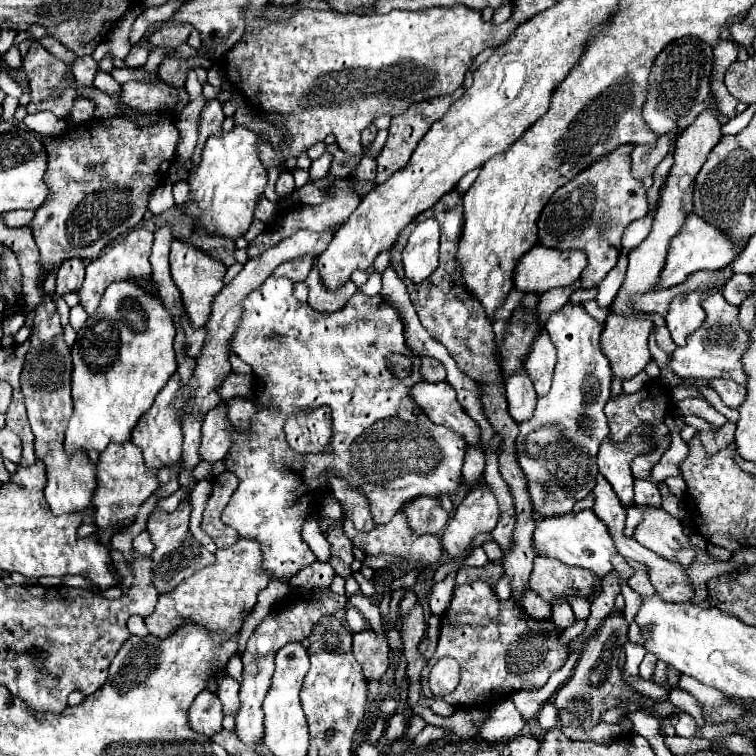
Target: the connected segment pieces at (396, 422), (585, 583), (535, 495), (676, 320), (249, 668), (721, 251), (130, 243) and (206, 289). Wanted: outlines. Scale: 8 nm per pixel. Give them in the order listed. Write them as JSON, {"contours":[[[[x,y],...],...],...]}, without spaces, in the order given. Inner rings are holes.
{"contours":[[[[269,276],[243,300],[243,316],[241,324],[237,326],[237,336],[233,336],[233,350],[251,366],[259,390],[255,398],[257,412],[251,418],[247,434],[229,426],[231,450],[225,456],[225,468],[239,478],[239,488],[235,490],[231,504],[225,506],[221,520],[235,528],[239,538],[259,542],[263,552],[261,566],[271,580],[289,582],[289,578],[293,578],[301,568],[315,562],[315,554],[311,548],[307,548],[305,540],[301,540],[301,524],[305,524],[309,510],[313,508],[313,499],[314,508],[317,503],[319,510],[317,494],[321,494],[322,503],[327,499],[329,476],[333,474],[345,478],[363,492],[375,524],[385,524],[385,520],[391,520],[393,512],[401,510],[401,506],[415,496],[437,496],[439,492],[447,492],[451,496],[455,488],[459,488],[465,442],[447,426],[431,424],[431,420],[423,416],[421,408],[413,404],[409,389],[417,382],[423,382],[419,372],[421,358],[415,356],[405,344],[403,322],[397,310],[385,298],[369,298],[355,292],[343,310],[323,314],[313,310],[309,304],[301,304],[293,296],[291,280]],[[389,352],[399,352],[413,360],[410,376],[399,380],[387,370]],[[323,404],[329,404],[333,410],[333,436],[329,440],[329,448],[321,454],[305,456],[293,452],[285,444],[285,416],[295,414],[300,407],[302,411],[311,411]]],[[[537,556],[529,588],[549,604],[569,596],[591,598],[597,592],[597,576],[589,570],[577,570],[559,560]]],[[[565,304],[565,308],[553,312],[549,316],[545,330],[549,332],[551,342],[557,348],[557,364],[555,364],[555,376],[553,376],[553,386],[551,392],[543,398],[537,400],[537,408],[531,420],[521,422],[519,436],[515,440],[517,444],[517,456],[519,456],[519,466],[523,468],[527,480],[529,480],[529,494],[533,500],[533,508],[539,512],[541,518],[547,516],[563,516],[569,514],[573,504],[581,498],[585,498],[593,488],[595,480],[593,476],[599,474],[597,470],[597,452],[599,444],[603,438],[609,434],[607,428],[607,418],[605,418],[605,404],[611,398],[609,386],[613,380],[613,372],[609,366],[609,360],[603,356],[600,348],[600,336],[603,332],[603,324],[591,318],[583,304]]],[[[693,292],[687,296],[679,296],[671,302],[667,314],[667,328],[677,346],[685,346],[687,336],[703,324],[705,310],[701,308],[701,298],[701,292]]],[[[329,588],[327,590],[313,590],[307,596],[307,600],[291,604],[291,606],[287,606],[287,610],[271,612],[261,622],[261,626],[251,634],[251,638],[247,642],[247,650],[243,654],[243,682],[241,682],[241,692],[239,692],[241,710],[235,716],[235,724],[237,724],[235,732],[245,746],[251,748],[251,746],[259,746],[263,742],[263,734],[265,734],[263,718],[265,718],[265,714],[261,710],[261,704],[263,704],[265,692],[269,690],[269,680],[273,676],[273,660],[275,660],[277,650],[289,642],[305,640],[309,636],[309,632],[313,630],[313,626],[321,620],[321,616],[335,614],[341,608],[343,608],[343,596],[333,594]]],[[[689,214],[689,220],[685,220],[685,228],[673,238],[673,244],[669,244],[669,256],[665,258],[665,268],[661,270],[661,288],[671,288],[675,284],[681,284],[689,274],[697,270],[721,270],[729,266],[743,250],[743,246],[745,242],[735,244],[721,230],[713,228],[697,214]]],[[[137,228],[137,230],[131,230],[127,236],[123,236],[119,242],[115,242],[115,246],[105,250],[99,258],[95,258],[87,264],[87,274],[85,274],[85,280],[83,280],[83,288],[77,294],[81,298],[81,306],[87,310],[89,316],[95,314],[95,310],[99,306],[99,300],[101,300],[105,288],[111,282],[127,280],[127,278],[149,278],[151,276],[151,270],[149,270],[151,246],[153,246],[153,234],[145,228]]],[[[173,240],[169,260],[171,260],[171,276],[173,276],[175,286],[181,290],[181,300],[187,310],[189,322],[193,324],[193,328],[205,326],[211,316],[211,302],[213,302],[215,294],[219,294],[223,288],[225,266],[221,262],[213,260],[211,256],[207,256],[205,252],[193,248],[191,244],[185,244],[179,240]]]]}

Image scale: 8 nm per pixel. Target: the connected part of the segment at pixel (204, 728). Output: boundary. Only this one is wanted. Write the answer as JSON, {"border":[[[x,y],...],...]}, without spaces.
{"border":[[[203,690],[193,700],[187,716],[189,716],[189,726],[193,726],[197,734],[211,738],[213,734],[221,732],[221,720],[223,720],[221,702],[209,690]]]}

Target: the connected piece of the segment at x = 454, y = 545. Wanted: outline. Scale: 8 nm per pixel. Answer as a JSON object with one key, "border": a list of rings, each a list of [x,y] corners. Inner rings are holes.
{"border":[[[479,486],[469,492],[467,498],[459,504],[453,520],[445,526],[443,546],[449,556],[465,556],[471,550],[471,544],[479,532],[491,532],[497,526],[499,508],[489,486]]]}

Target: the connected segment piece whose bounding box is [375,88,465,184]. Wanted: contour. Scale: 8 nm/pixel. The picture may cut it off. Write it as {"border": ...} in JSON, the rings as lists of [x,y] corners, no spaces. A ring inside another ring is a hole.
{"border":[[[459,88],[459,90],[455,90],[455,92],[453,92],[453,94],[449,94],[449,96],[431,98],[431,100],[423,100],[423,102],[411,104],[411,108],[409,108],[405,114],[391,118],[391,126],[389,126],[387,142],[385,142],[385,146],[383,146],[383,150],[381,150],[381,154],[377,156],[377,178],[375,178],[375,182],[377,182],[377,184],[385,182],[385,180],[387,180],[393,172],[401,170],[401,168],[409,162],[409,158],[411,158],[411,154],[413,154],[415,146],[417,146],[417,144],[419,144],[419,140],[421,140],[421,138],[429,132],[431,124],[433,124],[433,122],[437,122],[437,120],[441,120],[441,118],[447,114],[449,106],[451,106],[457,98],[461,98],[461,96],[463,96],[463,92],[465,92],[465,88]]]}

